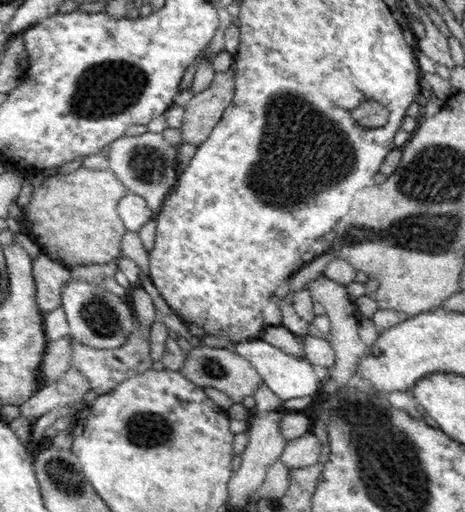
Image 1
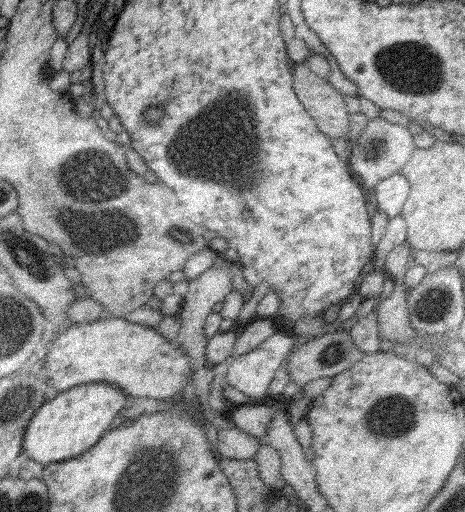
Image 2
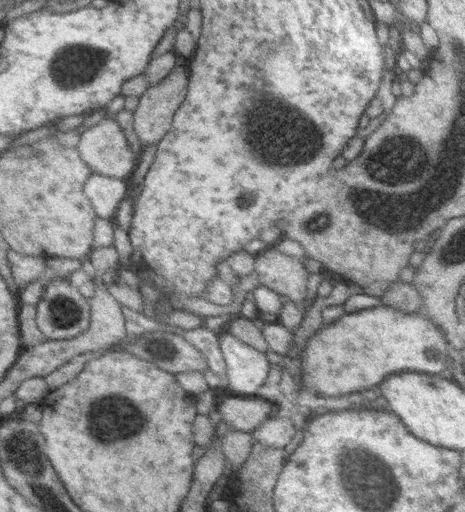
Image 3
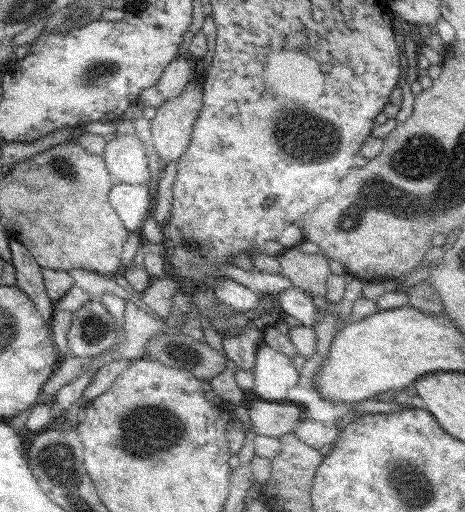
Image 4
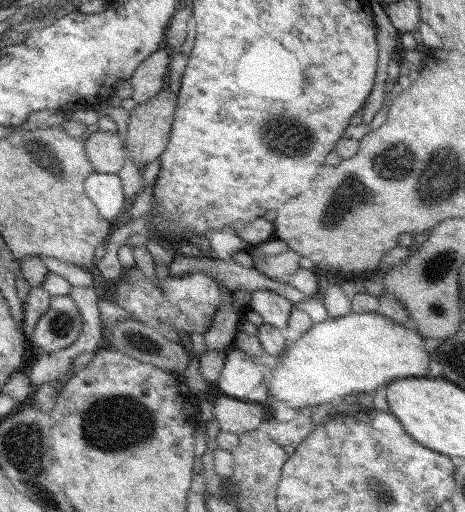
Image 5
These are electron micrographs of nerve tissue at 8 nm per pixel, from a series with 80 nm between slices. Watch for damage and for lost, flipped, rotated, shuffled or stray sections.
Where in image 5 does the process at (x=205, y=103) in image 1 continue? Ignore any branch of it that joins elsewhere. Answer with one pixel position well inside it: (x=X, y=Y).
(x=149, y=133)

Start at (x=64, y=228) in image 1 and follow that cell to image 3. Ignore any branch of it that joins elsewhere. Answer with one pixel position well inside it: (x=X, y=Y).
(x=35, y=193)

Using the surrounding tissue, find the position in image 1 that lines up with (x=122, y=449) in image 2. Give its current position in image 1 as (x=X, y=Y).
(x=422, y=446)

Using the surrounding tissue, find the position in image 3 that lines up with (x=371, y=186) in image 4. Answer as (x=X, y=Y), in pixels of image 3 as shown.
(x=347, y=187)

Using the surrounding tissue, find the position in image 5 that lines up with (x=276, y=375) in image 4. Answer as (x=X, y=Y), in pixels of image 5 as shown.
(x=244, y=372)

